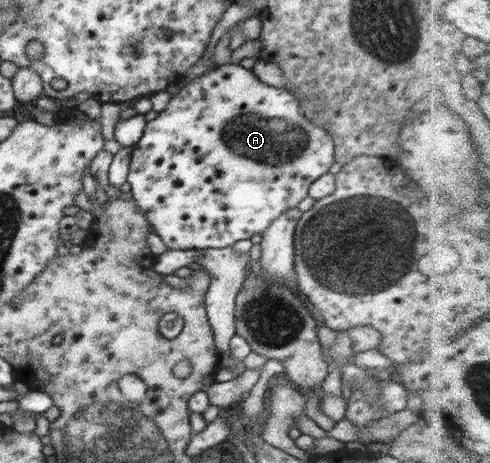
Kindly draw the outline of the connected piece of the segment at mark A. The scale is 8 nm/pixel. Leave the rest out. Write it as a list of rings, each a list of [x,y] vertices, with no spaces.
[[[241,65],[216,66],[200,78],[196,78],[180,88],[168,102],[165,110],[149,116],[146,128],[140,140],[133,144],[127,181],[130,183],[130,195],[136,199],[138,207],[147,215],[154,232],[174,250],[226,248],[235,242],[250,239],[254,234],[262,234],[280,214],[288,209],[297,208],[299,202],[308,196],[310,185],[334,164],[334,141],[325,129],[316,126],[302,112],[299,100],[290,91],[275,88],[261,82],[251,70]]]

